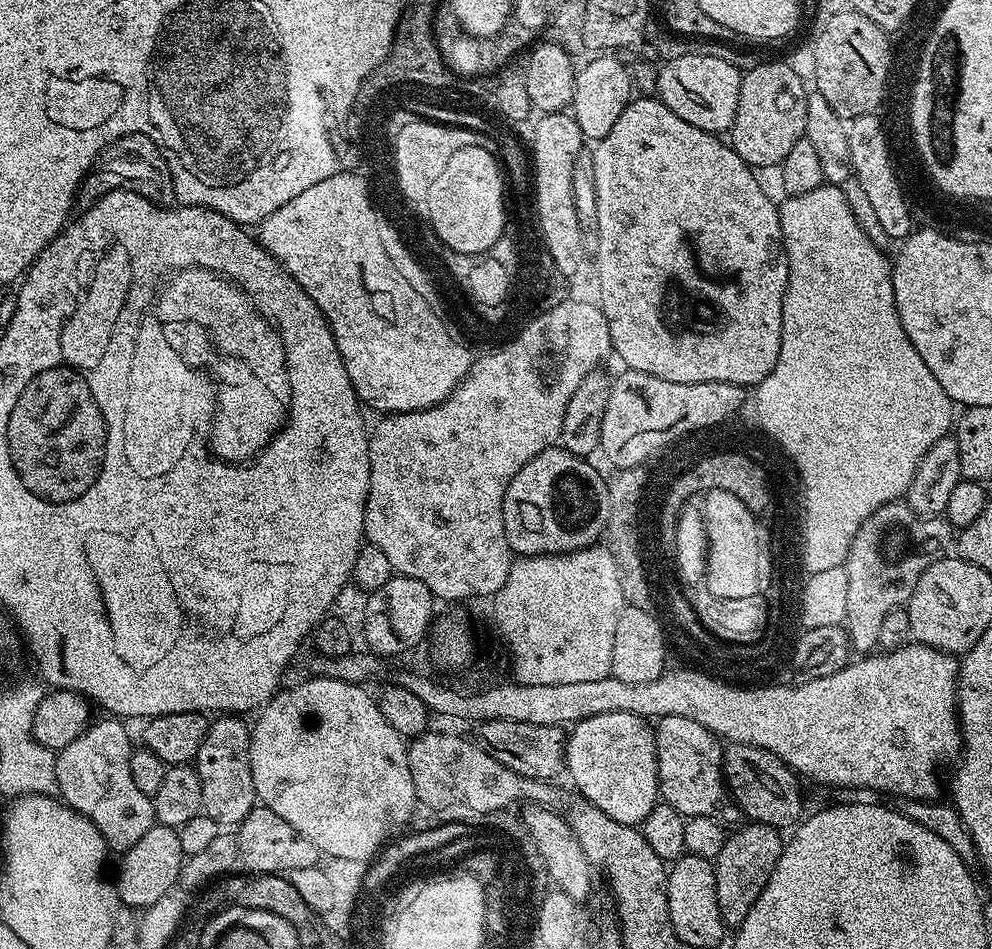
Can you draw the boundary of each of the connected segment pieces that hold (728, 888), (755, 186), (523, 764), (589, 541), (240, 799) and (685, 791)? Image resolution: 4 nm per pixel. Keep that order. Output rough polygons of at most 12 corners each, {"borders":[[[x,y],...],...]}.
{"borders":[[[769,824],[737,827],[714,861],[732,930],[758,902],[785,846]],[[644,94],[591,149],[612,351],[761,384],[777,201]],[[485,720],[475,739],[528,779],[565,771],[563,727]],[[562,446],[530,458],[502,506],[517,557],[591,548],[607,479]],[[217,715],[194,761],[203,815],[239,826],[258,800],[249,721]],[[662,716],[654,735],[663,803],[725,826],[742,813],[716,733]]]}

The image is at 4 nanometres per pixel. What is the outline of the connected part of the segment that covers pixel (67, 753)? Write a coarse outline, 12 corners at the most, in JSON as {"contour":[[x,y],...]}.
{"contour":[[97,719],[59,749],[61,799],[120,854],[156,823],[134,744]]}

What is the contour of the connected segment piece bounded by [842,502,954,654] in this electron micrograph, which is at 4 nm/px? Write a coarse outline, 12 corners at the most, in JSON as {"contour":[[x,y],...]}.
{"contour":[[883,504],[850,542],[851,647],[873,651],[888,612],[954,540],[943,515]]}

